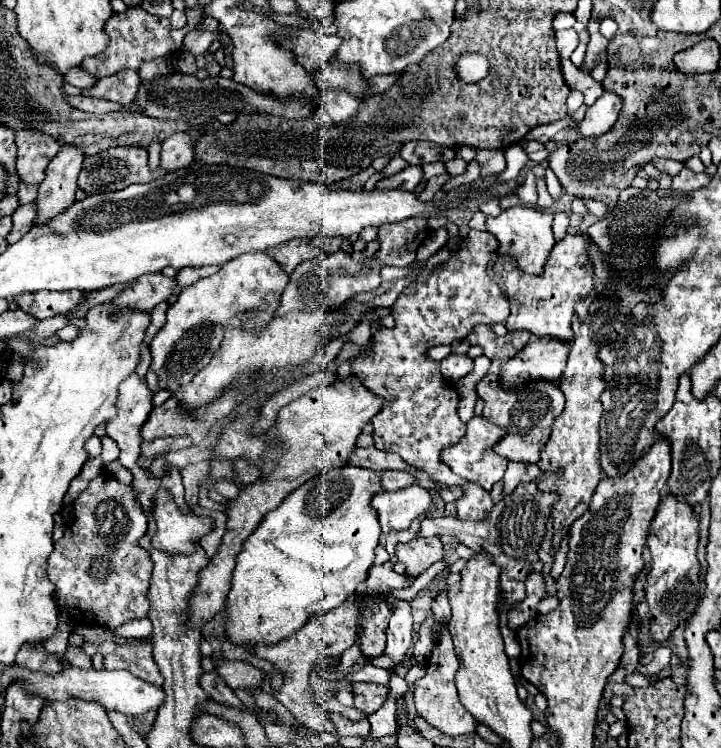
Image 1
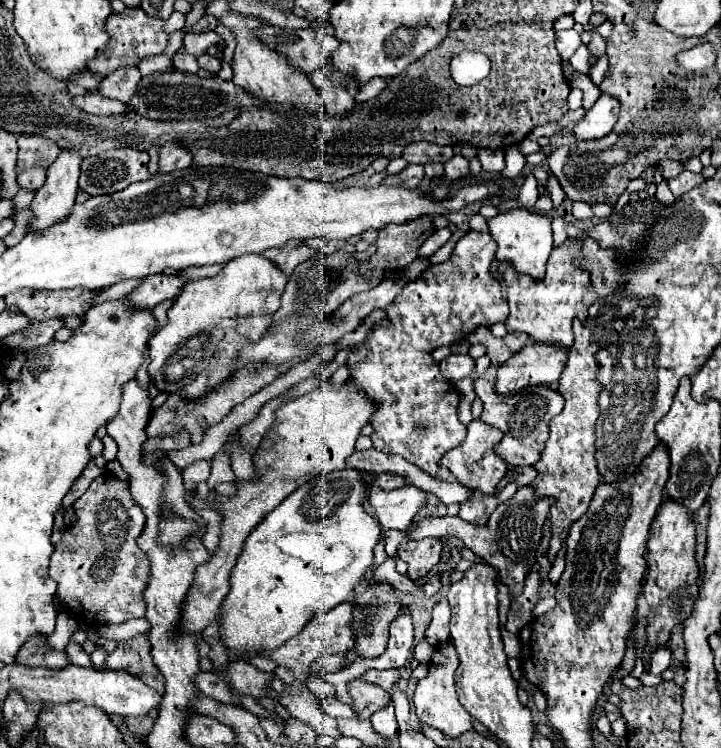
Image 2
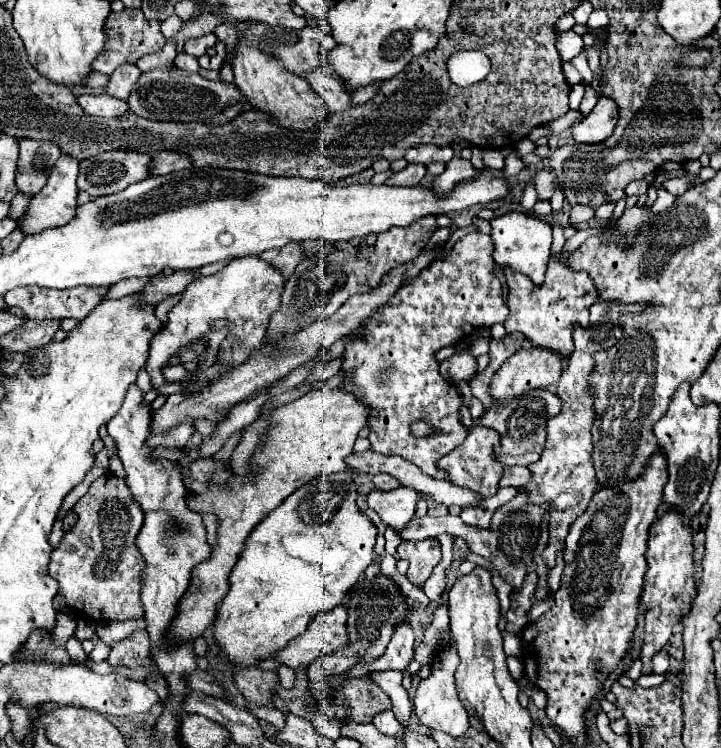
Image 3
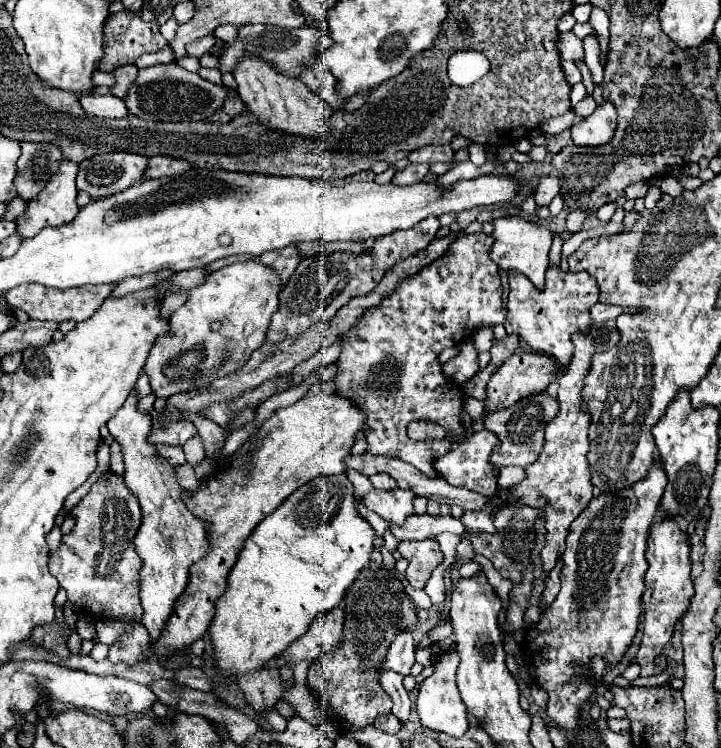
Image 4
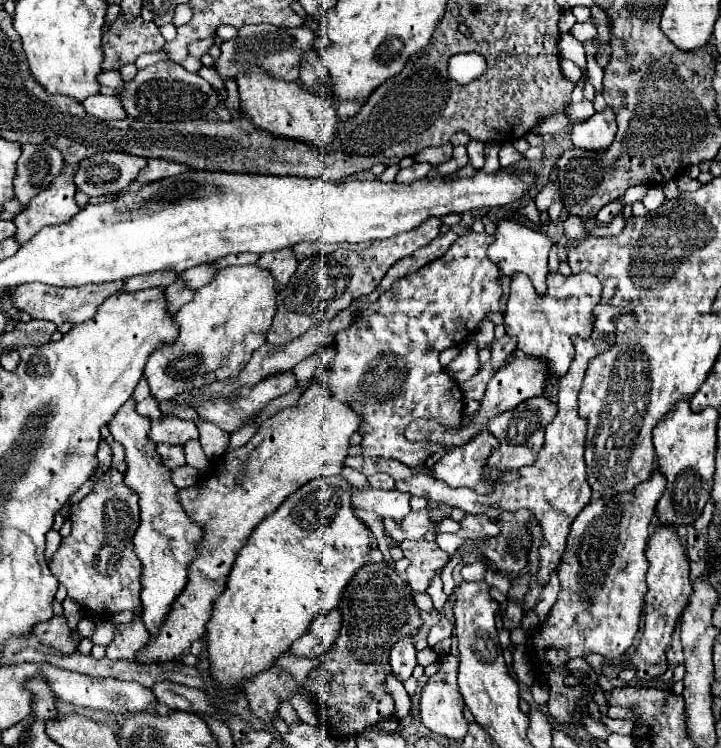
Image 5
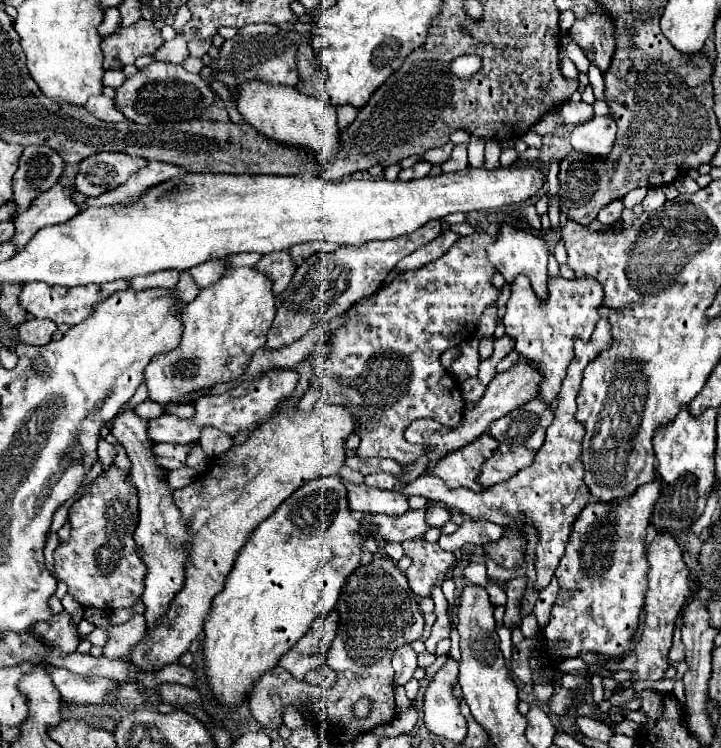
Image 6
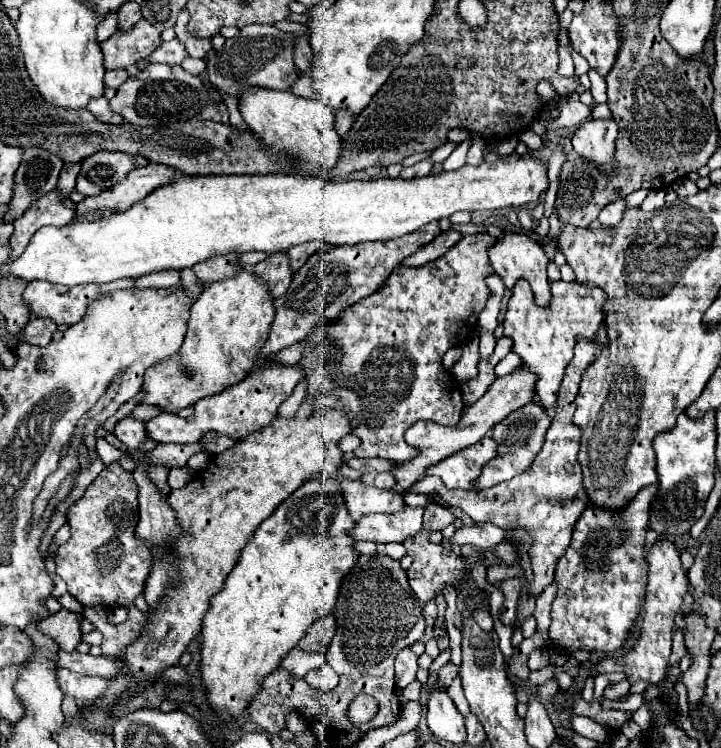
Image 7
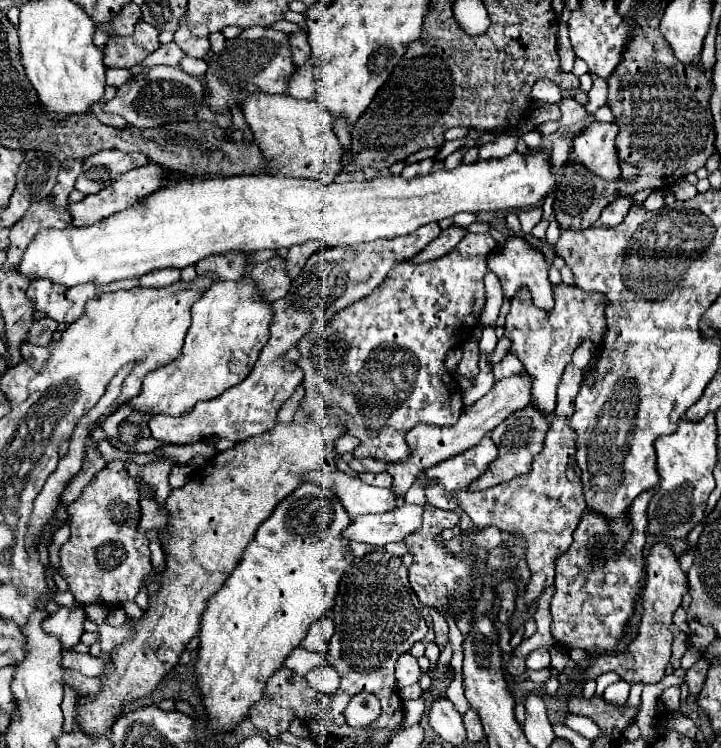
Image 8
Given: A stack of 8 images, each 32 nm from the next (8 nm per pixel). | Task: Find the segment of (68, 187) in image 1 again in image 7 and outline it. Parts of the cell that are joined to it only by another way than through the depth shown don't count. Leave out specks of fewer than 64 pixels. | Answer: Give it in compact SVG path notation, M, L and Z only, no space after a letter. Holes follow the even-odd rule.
M58 188L40 196L40 200L36 200L34 206L30 206L28 212L24 212L24 216L14 220L14 234L10 238L12 246L10 260L24 252L36 230L40 230L42 226L64 226L72 222L74 216L76 216L74 202L70 198L64 198L62 192L58 192Z

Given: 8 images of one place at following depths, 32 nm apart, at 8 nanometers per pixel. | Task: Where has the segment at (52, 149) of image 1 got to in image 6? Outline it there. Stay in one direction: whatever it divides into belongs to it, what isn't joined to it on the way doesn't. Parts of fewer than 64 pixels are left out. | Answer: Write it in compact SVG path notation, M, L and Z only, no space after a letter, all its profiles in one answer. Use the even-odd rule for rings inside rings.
M26 146L14 174L14 202L18 204L18 214L24 212L40 192L52 188L62 170L64 160L60 160L52 148Z

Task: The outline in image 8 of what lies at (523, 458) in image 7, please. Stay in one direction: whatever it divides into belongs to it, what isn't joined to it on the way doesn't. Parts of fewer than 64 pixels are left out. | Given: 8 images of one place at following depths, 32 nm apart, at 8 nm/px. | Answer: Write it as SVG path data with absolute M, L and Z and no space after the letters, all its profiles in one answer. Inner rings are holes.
M528 404L526 408L522 408L522 410L514 412L512 416L508 416L500 426L496 426L492 430L492 440L498 446L496 462L492 462L488 466L488 470L474 484L470 484L470 490L486 490L486 488L492 488L500 482L508 482L518 474L528 472L530 466L532 466L534 456L542 450L544 436L546 436L548 428L550 428L548 418L544 416L544 412L536 412L536 408L532 408L532 404Z

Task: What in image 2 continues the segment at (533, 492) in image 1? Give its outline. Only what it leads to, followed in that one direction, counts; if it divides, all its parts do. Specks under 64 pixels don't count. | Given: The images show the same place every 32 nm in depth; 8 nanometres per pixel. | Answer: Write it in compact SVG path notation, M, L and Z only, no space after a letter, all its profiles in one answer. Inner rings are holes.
M518 486L516 494L510 500L496 506L492 518L484 526L468 524L458 516L442 516L442 518L426 516L418 522L418 528L410 536L414 540L422 540L428 536L442 538L446 534L460 538L466 548L470 548L474 554L480 554L484 560L488 560L492 566L498 568L500 582L510 590L510 598L516 598L524 590L524 578L530 572L528 560L536 560L536 550L542 538L542 526L550 512L550 504L552 498L536 500L536 490L532 486Z

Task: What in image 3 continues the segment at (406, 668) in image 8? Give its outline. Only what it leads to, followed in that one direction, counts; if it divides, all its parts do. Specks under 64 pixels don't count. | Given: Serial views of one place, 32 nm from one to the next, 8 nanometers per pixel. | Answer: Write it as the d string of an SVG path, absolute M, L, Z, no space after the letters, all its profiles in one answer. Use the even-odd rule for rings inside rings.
M402 620L396 624L392 632L392 640L384 652L384 656L370 662L358 662L346 676L335 679L338 688L342 687L345 678L359 678L372 671L406 670L410 660L414 658L414 632L410 620Z

